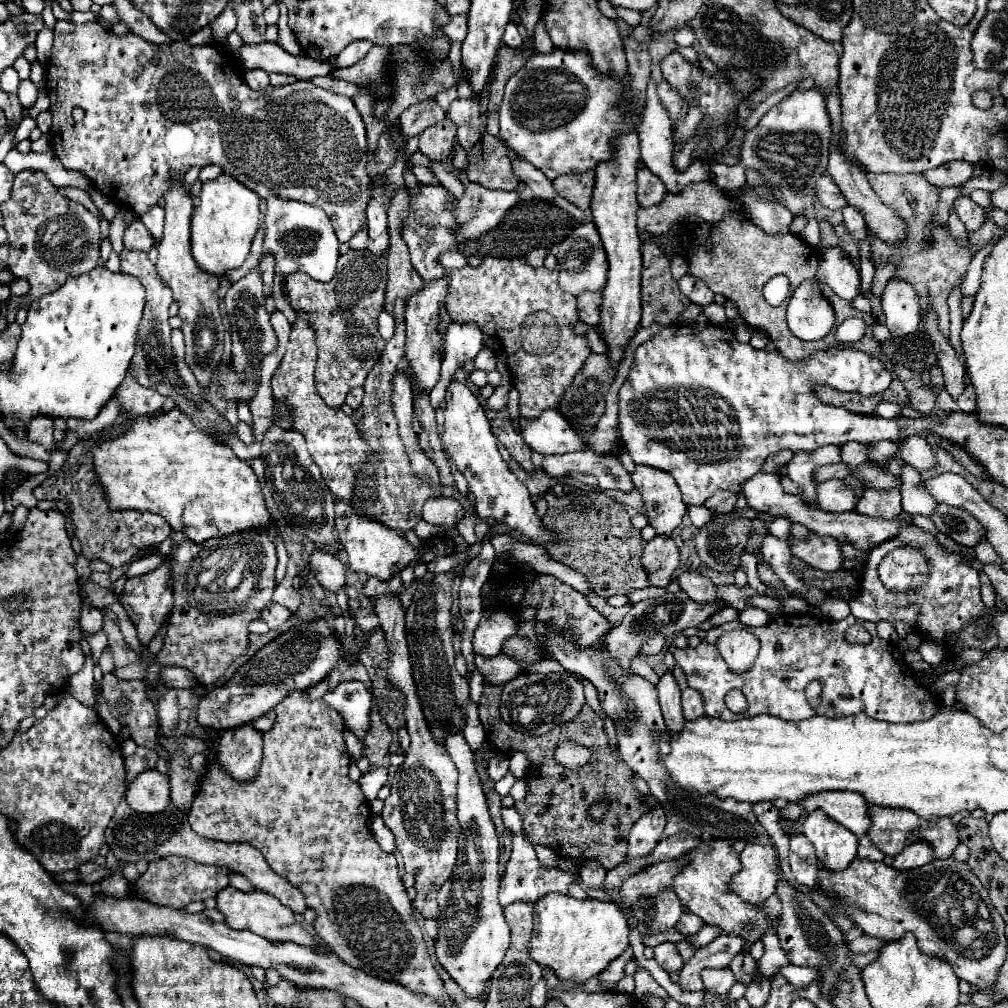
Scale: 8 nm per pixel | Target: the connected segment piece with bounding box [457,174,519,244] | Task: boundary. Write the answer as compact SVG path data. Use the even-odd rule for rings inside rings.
M459 176L459 180L465 186L465 196L459 200L457 204L457 242L467 242L467 240L475 240L477 236L481 236L483 232L489 232L491 228L495 228L501 218L505 216L505 212L515 206L519 202L519 192L505 192L505 190L487 190L475 182L469 182L467 176Z

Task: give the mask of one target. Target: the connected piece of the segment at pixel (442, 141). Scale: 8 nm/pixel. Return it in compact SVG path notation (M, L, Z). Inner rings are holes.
M443 120L427 128L419 139L418 149L431 160L447 160L453 150L453 138L456 138L456 126L451 120Z

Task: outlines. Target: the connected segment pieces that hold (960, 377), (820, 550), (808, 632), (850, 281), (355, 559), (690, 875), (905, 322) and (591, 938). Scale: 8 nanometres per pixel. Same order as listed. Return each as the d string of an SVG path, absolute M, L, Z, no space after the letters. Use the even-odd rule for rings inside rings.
M933 308L927 310L927 314L923 318L923 328L929 334L929 338L933 340L937 360L939 360L939 366L945 376L945 388L953 398L957 398L965 390L965 366L959 360L959 356L955 354L955 350L951 348L949 340L939 332L937 314Z
M813 534L807 540L793 540L791 550L805 564L825 572L837 572L843 562L843 556L835 538L821 538Z
M799 614L799 618L787 620L771 620L765 626L751 628L741 622L727 622L713 630L709 630L707 638L697 648L675 650L677 664L685 670L689 686L699 690L705 700L705 714L721 720L739 720L757 714L773 714L783 720L805 720L815 714L841 718L865 712L871 718L885 722L919 722L931 718L939 708L941 700L929 696L911 674L903 668L901 650L879 638L875 624L867 620L857 620L855 616L847 616L843 620L829 620ZM853 624L861 624L871 634L871 644L849 644L845 640L845 630ZM729 630L749 630L761 642L759 656L753 668L745 674L729 672L717 650L717 638ZM811 680L829 682L829 698L825 698L819 708L811 708L805 700L805 686ZM739 688L747 698L747 712L733 714L723 698L729 690Z
M843 248L821 250L817 280L825 282L843 300L851 302L859 294L859 272Z
M335 500L335 528L349 556L349 568L355 572L365 572L385 582L393 576L393 572L399 572L413 558L417 558L415 548L407 544L401 532L393 532L391 528L381 528L381 524L373 524L373 520L365 520L365 516L357 516L357 512L349 508L349 502Z
M725 838L701 840L701 844L691 852L687 852L685 858L687 866L683 866L673 878L673 890L681 900L681 904L689 908L695 916L703 918L705 924L721 926L725 934L741 934L747 944L757 942L769 926L775 926L775 918L765 916L757 906L743 902L735 894L729 894L727 890L729 878L741 868L739 856L729 840Z
M895 278L889 280L881 298L881 306L891 336L899 338L917 332L921 322L921 308L917 292L913 290L911 284Z
M557 892L543 896L535 904L535 938L529 942L529 956L541 966L549 966L559 978L585 982L605 970L611 960L629 948L629 924L625 912L615 902L595 898L577 900Z

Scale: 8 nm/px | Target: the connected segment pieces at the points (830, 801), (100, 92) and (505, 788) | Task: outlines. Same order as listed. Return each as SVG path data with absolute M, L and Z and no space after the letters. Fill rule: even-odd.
M819 792L813 796L807 796L799 802L807 812L813 812L815 808L825 810L827 816L849 828L857 838L863 838L869 834L869 804L865 804L863 796L857 796L857 792Z
M57 22L53 32L55 32L55 44L53 44L53 50L51 50L51 58L47 62L47 82L45 82L45 90L47 90L47 96L51 100L49 112L53 116L53 126L51 126L53 150L67 170L79 170L85 176L89 176L93 180L95 188L99 192L103 192L107 198L111 198L113 202L127 206L137 216L143 216L171 188L171 174L173 172L183 176L193 166L203 168L203 166L215 164L215 166L223 168L225 174L233 176L243 186L257 192L261 198L279 196L279 198L287 198L287 200L301 200L301 202L309 202L309 204L325 210L325 214L329 216L329 220L335 228L335 234L337 234L339 242L349 242L359 232L361 224L365 222L367 204L373 198L373 184L371 184L371 178L367 176L367 170L365 170L365 164L367 164L367 130L365 130L363 118L357 112L353 100L349 100L347 96L333 94L325 88L319 88L311 80L309 82L297 80L297 82L285 84L285 86L269 86L269 88L257 92L257 90L249 88L249 84L239 80L235 62L231 62L227 52L219 50L213 44L191 46L189 42L171 42L171 44L159 46L159 44L145 42L143 38L139 38L131 32L119 36L111 30L101 28L97 22L85 22L85 24ZM235 88L241 88L239 96L235 94ZM75 106L81 106L85 110L85 118L81 122L75 122L71 118L71 110Z
M507 772L499 782L495 782L495 790L501 794L501 796L507 796L509 794L509 790L511 790L511 786L515 784L515 776L511 774L511 772Z

